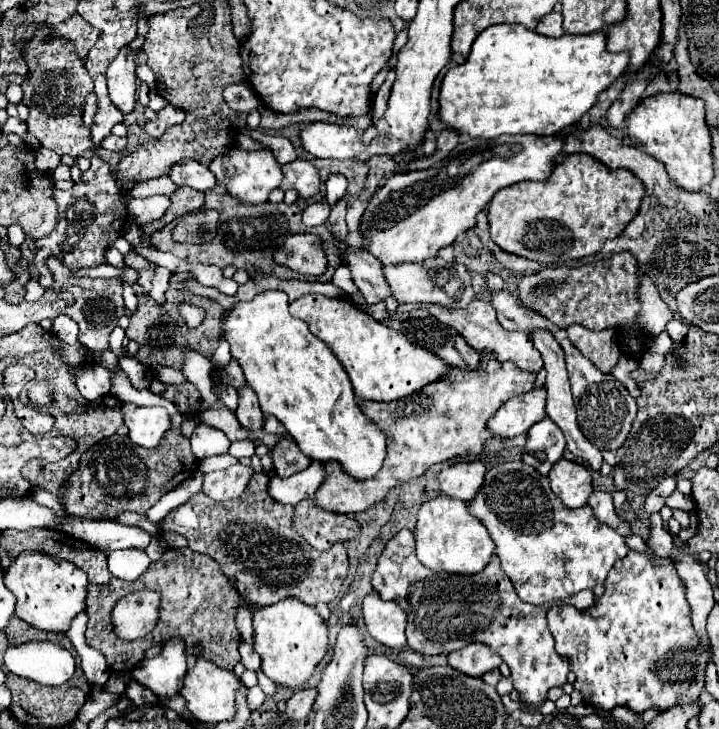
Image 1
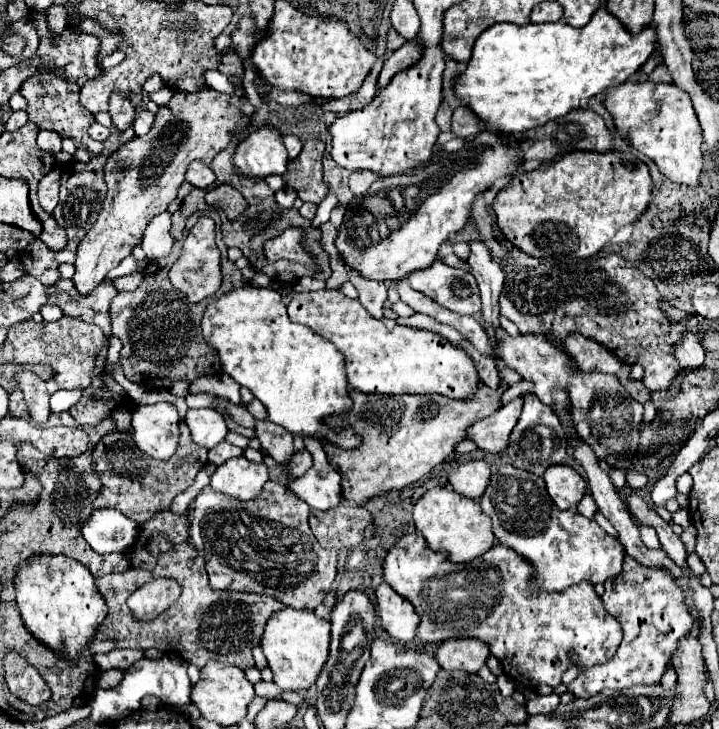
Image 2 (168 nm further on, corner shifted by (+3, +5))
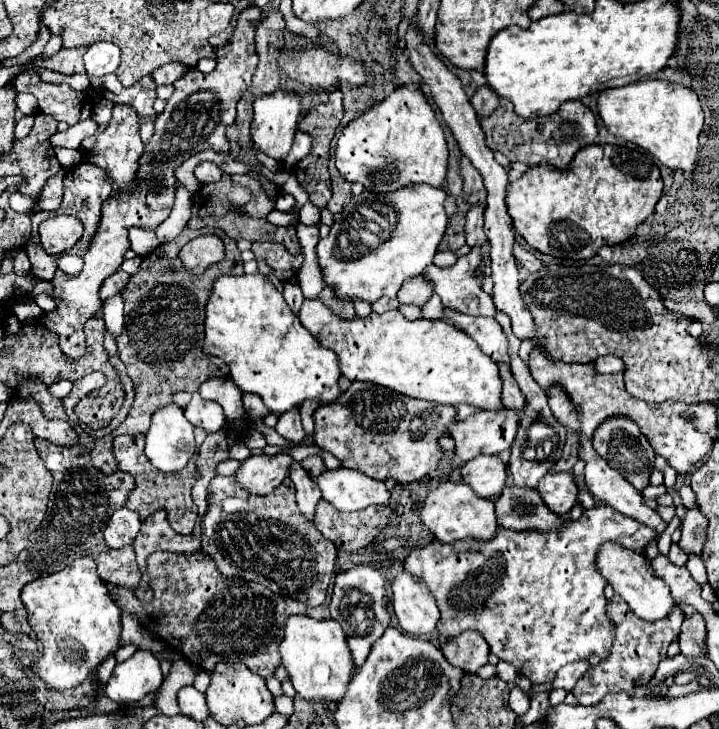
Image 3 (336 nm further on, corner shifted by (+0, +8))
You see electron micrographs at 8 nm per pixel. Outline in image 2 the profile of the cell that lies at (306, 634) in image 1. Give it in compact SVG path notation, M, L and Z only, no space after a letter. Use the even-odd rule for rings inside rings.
M286 607L278 611L266 625L262 637L262 651L274 673L274 683L284 691L308 691L316 685L318 675L328 659L330 647L330 621L318 619L314 611L298 611Z

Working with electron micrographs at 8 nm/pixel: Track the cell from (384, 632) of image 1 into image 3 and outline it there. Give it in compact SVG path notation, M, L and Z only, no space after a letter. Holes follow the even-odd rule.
M401 572L393 582L393 612L399 620L399 628L413 636L429 636L435 632L439 622L439 608L433 596L425 590L417 578L407 572Z

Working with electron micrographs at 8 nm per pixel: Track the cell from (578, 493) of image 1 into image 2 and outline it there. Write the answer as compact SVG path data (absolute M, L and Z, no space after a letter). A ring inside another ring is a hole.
M554 465L544 471L544 483L550 499L558 509L568 509L580 503L586 491L584 479L568 465Z

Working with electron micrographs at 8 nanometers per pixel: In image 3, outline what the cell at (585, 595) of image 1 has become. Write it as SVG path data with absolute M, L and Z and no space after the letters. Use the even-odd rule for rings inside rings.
M599 504L591 510L585 510L579 520L565 524L563 532L539 534L499 528L497 536L489 542L467 538L451 544L441 544L439 540L433 540L429 544L413 548L403 566L409 574L425 582L431 596L437 600L441 612L437 624L439 634L443 634L445 638L453 638L465 630L477 630L491 646L491 652L501 660L513 664L517 668L517 674L527 676L533 684L543 684L553 682L557 670L569 662L589 658L591 654L597 654L601 660L609 656L609 648L613 646L615 636L615 624L607 616L607 598L603 594L607 582L595 568L599 546L605 540L619 540L623 548L643 552L645 544L657 538L657 532L647 528L645 524L623 516L607 504Z

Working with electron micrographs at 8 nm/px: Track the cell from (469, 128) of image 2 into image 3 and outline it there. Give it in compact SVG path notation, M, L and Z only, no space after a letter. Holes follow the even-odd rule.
M487 86L477 88L475 96L471 98L471 106L475 108L475 112L477 112L479 118L491 116L491 112L497 108L497 104L499 104L499 98L493 92L489 92Z

